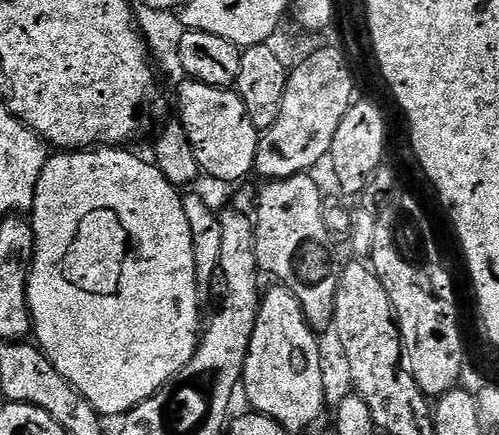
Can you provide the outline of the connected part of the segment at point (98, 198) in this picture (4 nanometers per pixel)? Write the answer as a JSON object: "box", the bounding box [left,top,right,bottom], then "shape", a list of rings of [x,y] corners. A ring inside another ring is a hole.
{"box":[27,147,201,419],"shape":[[[88,147],[82,151],[56,152],[48,156],[41,179],[37,179],[37,191],[29,210],[31,229],[35,232],[35,257],[31,261],[31,270],[27,272],[27,306],[31,312],[34,344],[80,396],[107,419],[126,415],[133,407],[149,399],[162,385],[173,380],[193,359],[201,336],[201,294],[195,274],[193,235],[189,235],[189,219],[185,219],[183,198],[180,190],[165,179],[158,165],[147,161],[134,157],[127,147]]]}

